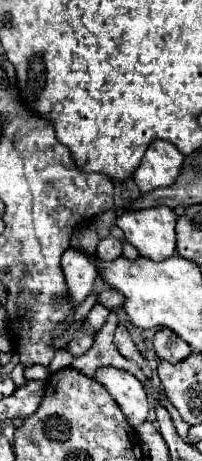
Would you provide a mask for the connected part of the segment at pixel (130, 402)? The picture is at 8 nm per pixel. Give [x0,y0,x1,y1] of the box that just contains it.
[94,367,146,427]

